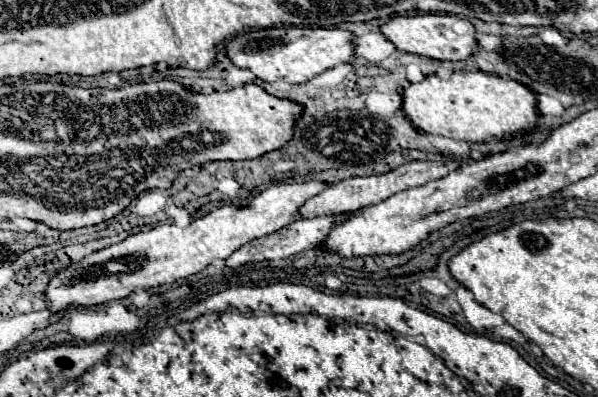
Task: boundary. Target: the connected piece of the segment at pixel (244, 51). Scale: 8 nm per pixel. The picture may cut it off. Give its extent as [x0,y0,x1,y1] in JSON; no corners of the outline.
[227,28,355,82]

